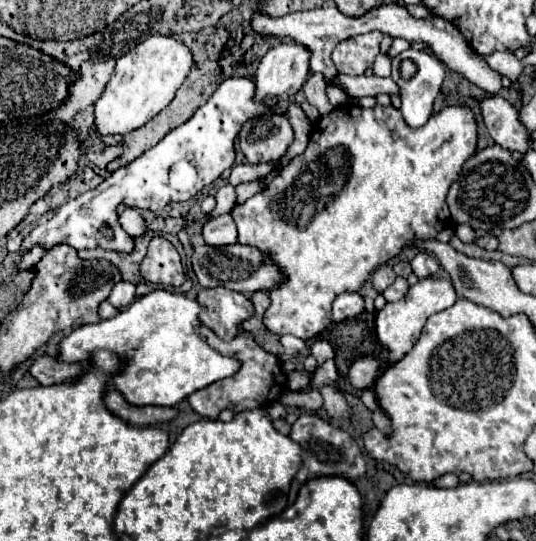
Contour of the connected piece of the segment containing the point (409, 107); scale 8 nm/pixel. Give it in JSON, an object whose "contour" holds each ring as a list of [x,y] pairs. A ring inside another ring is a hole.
{"contour":[[[407,49],[393,59],[393,81],[401,87],[401,115],[409,127],[421,127],[433,115],[433,101],[441,91],[445,69],[427,51]],[[411,59],[417,73],[411,79],[403,79],[399,63]]]}

